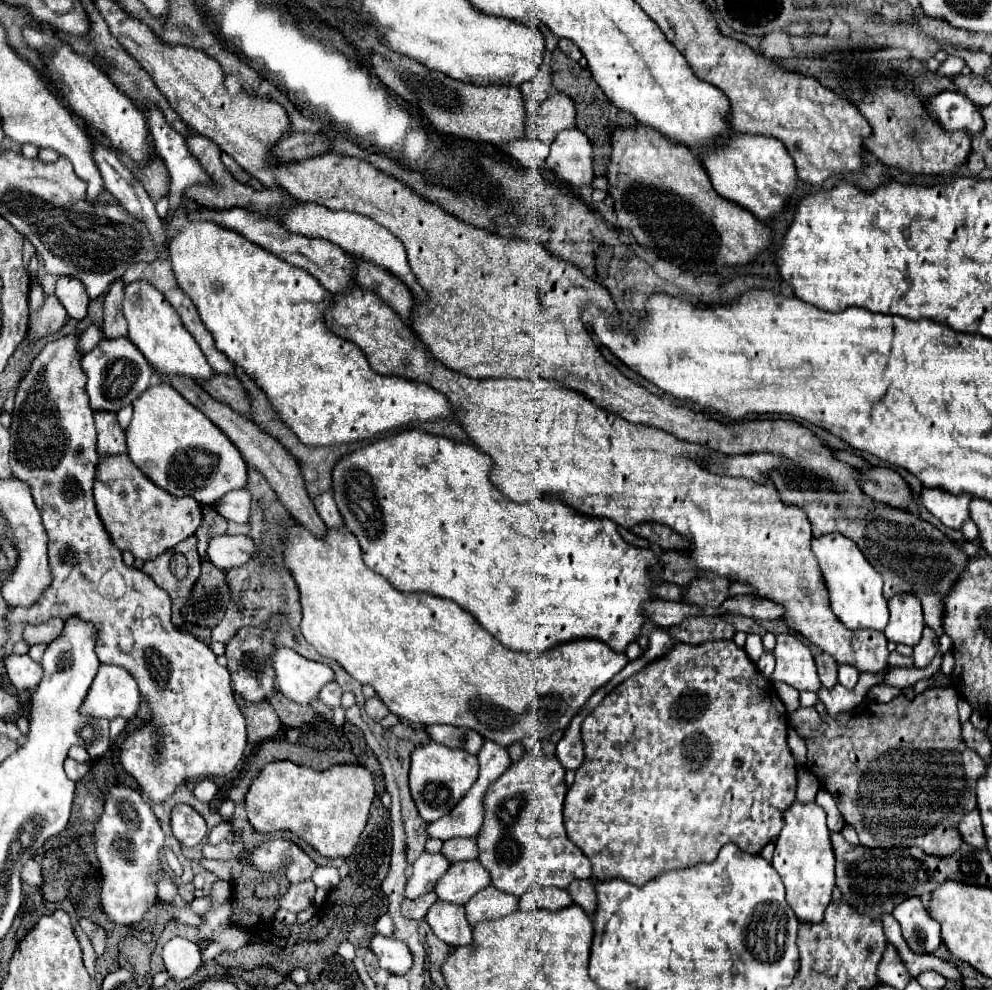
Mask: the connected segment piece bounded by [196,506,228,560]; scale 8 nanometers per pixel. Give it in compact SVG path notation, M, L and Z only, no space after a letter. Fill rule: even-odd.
M204 506L202 512L204 512L204 518L202 518L200 528L196 530L196 536L198 536L198 554L200 554L200 558L204 560L210 540L212 540L214 536L226 534L228 522L226 522L222 516L218 516L214 510L210 510L208 506Z

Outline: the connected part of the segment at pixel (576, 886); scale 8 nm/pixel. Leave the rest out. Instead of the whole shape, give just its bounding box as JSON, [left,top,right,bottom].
[568,880,596,916]

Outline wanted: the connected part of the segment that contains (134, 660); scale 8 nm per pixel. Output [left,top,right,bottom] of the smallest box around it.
[4,334,246,804]

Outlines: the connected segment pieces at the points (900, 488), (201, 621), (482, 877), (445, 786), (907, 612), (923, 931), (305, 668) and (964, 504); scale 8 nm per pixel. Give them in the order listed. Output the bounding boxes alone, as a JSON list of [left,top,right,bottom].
[[862,468,914,508],[182,560,230,628],[434,860,490,904],[410,742,478,822],[884,596,926,646],[894,896,942,954],[272,646,334,704],[922,490,972,530]]

